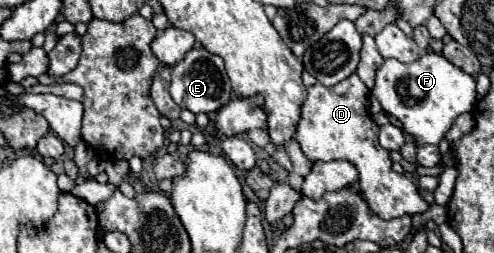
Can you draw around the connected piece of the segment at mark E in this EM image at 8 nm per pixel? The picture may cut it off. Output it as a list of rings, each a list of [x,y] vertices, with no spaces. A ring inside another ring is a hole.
[[[193,48],[185,54],[185,58],[181,62],[177,62],[173,68],[173,76],[171,76],[171,88],[169,94],[175,100],[175,104],[179,104],[185,110],[191,110],[193,114],[211,114],[217,112],[219,108],[223,108],[229,100],[231,100],[231,82],[229,76],[225,72],[223,60],[211,52],[207,52],[205,48]]]

